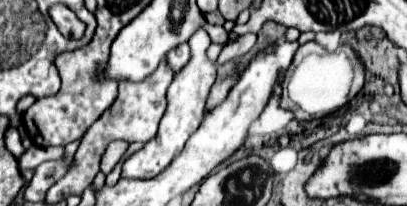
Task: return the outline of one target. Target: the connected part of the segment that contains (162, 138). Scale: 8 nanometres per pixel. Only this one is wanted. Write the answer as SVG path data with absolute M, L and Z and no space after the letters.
M197 28L195 34L189 38L191 60L173 76L173 82L167 90L167 112L159 124L156 136L123 162L125 178L155 178L171 164L171 160L183 150L187 140L199 128L205 116L205 100L217 74L217 66L207 58L207 48L211 43L205 28Z

